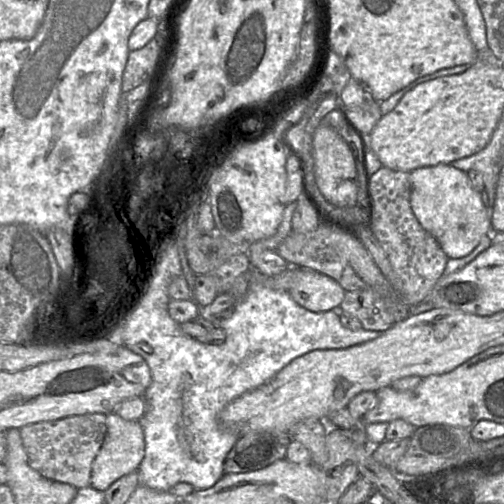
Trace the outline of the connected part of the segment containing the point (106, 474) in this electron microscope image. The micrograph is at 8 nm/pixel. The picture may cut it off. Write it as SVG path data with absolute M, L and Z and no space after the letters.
M115 412L107 414L106 434L103 444L92 463L90 486L104 492L122 476L137 471L144 454L145 440L140 422L124 420Z

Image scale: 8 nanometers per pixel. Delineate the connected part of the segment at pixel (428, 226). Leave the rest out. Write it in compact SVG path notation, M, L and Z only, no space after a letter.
M450 164L421 167L409 172L410 204L420 225L432 235L448 258L471 253L490 227L481 193L474 190L466 172Z

